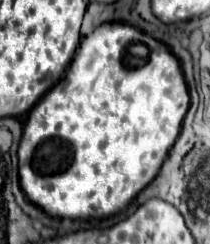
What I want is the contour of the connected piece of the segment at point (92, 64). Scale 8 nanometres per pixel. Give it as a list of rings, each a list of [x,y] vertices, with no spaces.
[[[103,23],[99,25],[91,35],[83,37],[75,59],[71,61],[65,77],[31,109],[25,129],[23,129],[23,139],[19,143],[19,181],[21,181],[21,189],[23,193],[29,197],[29,201],[33,205],[37,205],[39,209],[43,209],[49,217],[61,217],[61,219],[103,219],[109,215],[119,213],[121,209],[125,209],[131,199],[137,197],[139,191],[143,191],[157,175],[157,171],[161,169],[163,159],[167,157],[169,149],[173,147],[179,131],[181,131],[181,123],[183,117],[189,109],[189,93],[187,93],[187,85],[179,67],[179,61],[175,59],[175,55],[159,41],[155,41],[153,37],[145,35],[143,31],[125,25],[125,23]]]

